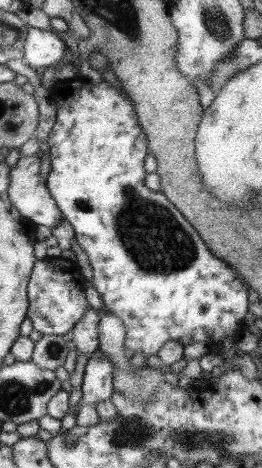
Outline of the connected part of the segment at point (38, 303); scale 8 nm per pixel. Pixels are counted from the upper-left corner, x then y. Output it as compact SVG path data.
M45 257L36 260L28 282L28 318L33 322L33 329L43 335L63 336L73 330L75 324L91 310L84 288L87 281L77 262L63 257Z

